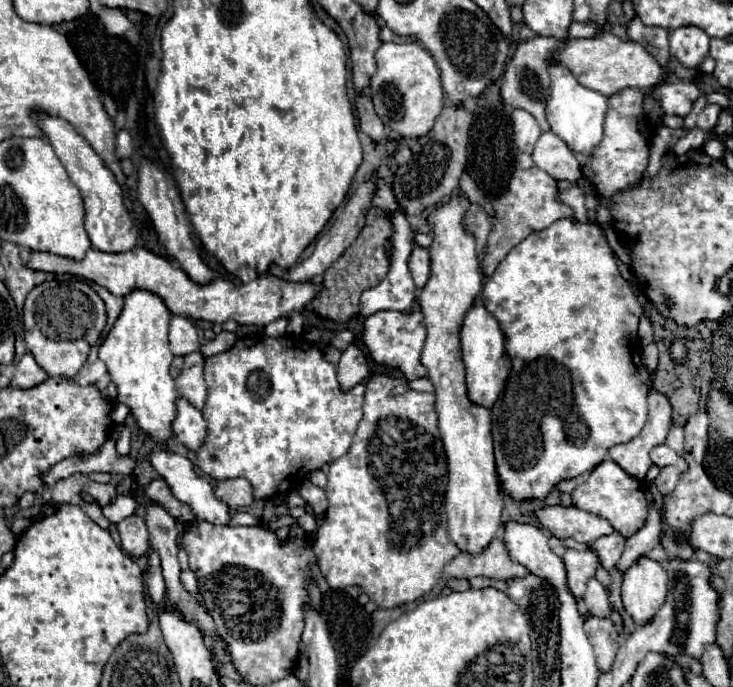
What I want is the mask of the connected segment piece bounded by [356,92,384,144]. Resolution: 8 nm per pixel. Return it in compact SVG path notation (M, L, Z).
M360 92L356 96L356 112L360 118L360 130L366 132L376 144L380 144L384 140L384 126L382 126L378 114L374 112L372 100L366 92Z

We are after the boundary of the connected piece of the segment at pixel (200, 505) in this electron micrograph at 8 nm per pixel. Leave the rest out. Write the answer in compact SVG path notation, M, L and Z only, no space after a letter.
M154 448L148 454L148 462L168 482L172 494L180 502L184 502L184 504L188 504L192 508L192 512L196 514L198 520L206 520L206 522L212 522L212 524L226 524L228 522L228 518L230 518L228 506L214 496L212 482L206 480L206 478L202 478L200 474L196 474L196 470L194 470L194 466L192 466L192 462L188 458L178 456L178 454L172 454L172 452L166 452L166 450Z

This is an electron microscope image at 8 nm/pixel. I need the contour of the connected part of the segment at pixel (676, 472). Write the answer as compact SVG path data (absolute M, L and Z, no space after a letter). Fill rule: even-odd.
M666 466L660 470L660 474L656 476L654 482L656 482L660 494L670 494L674 490L678 478L680 478L680 468L678 466Z

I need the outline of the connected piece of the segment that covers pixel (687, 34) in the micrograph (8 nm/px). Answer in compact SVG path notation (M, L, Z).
M682 26L670 32L670 54L688 68L696 68L708 56L708 44L710 36L696 26Z

